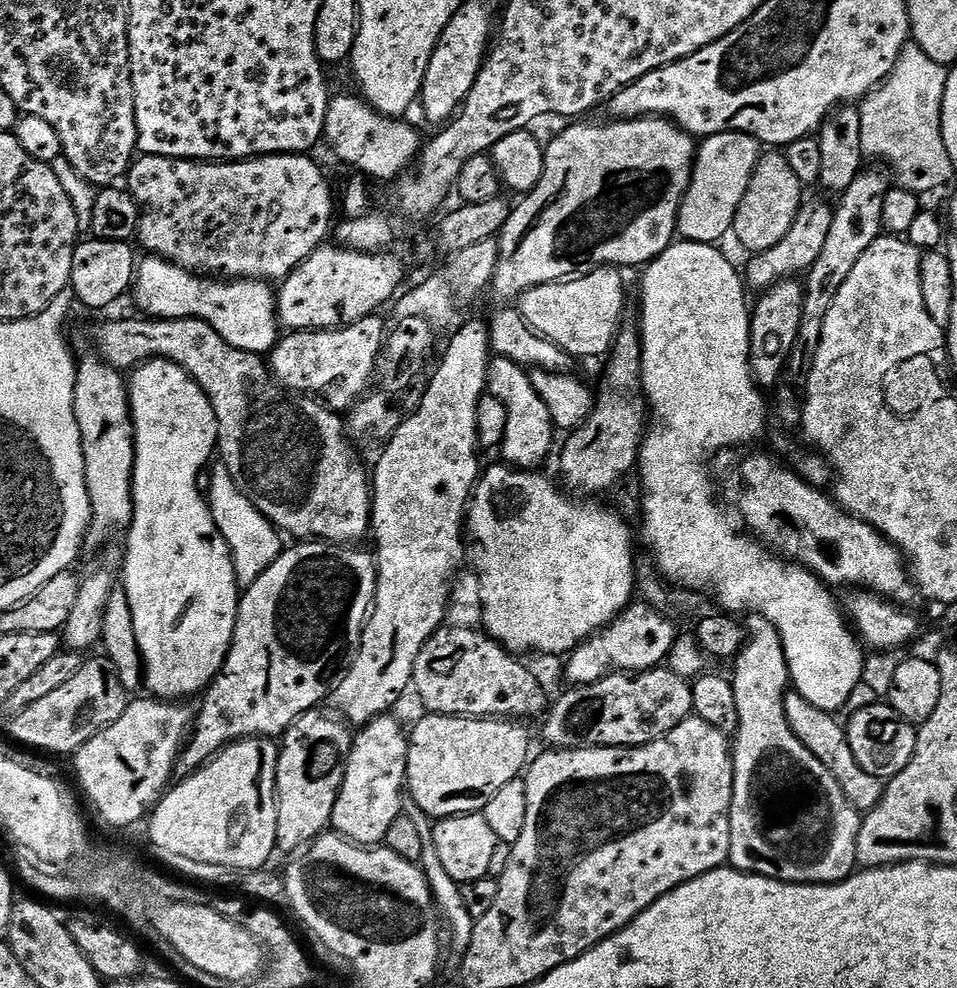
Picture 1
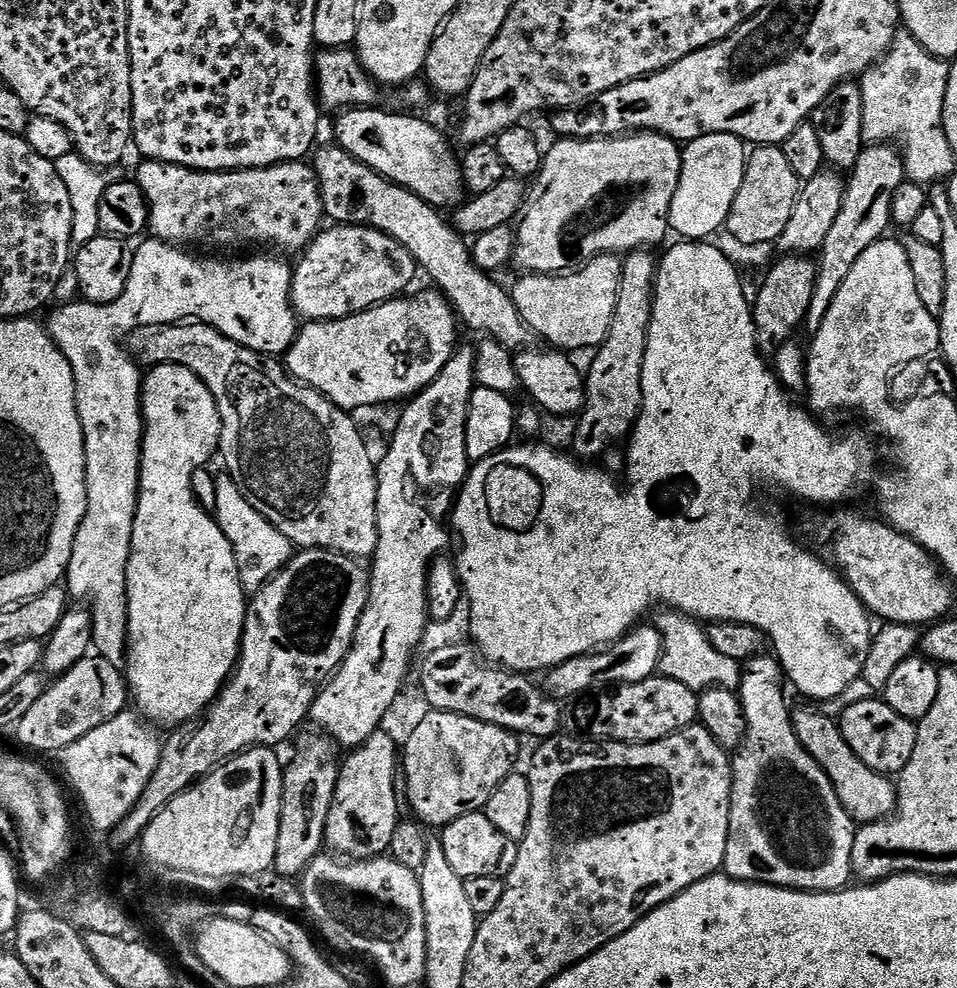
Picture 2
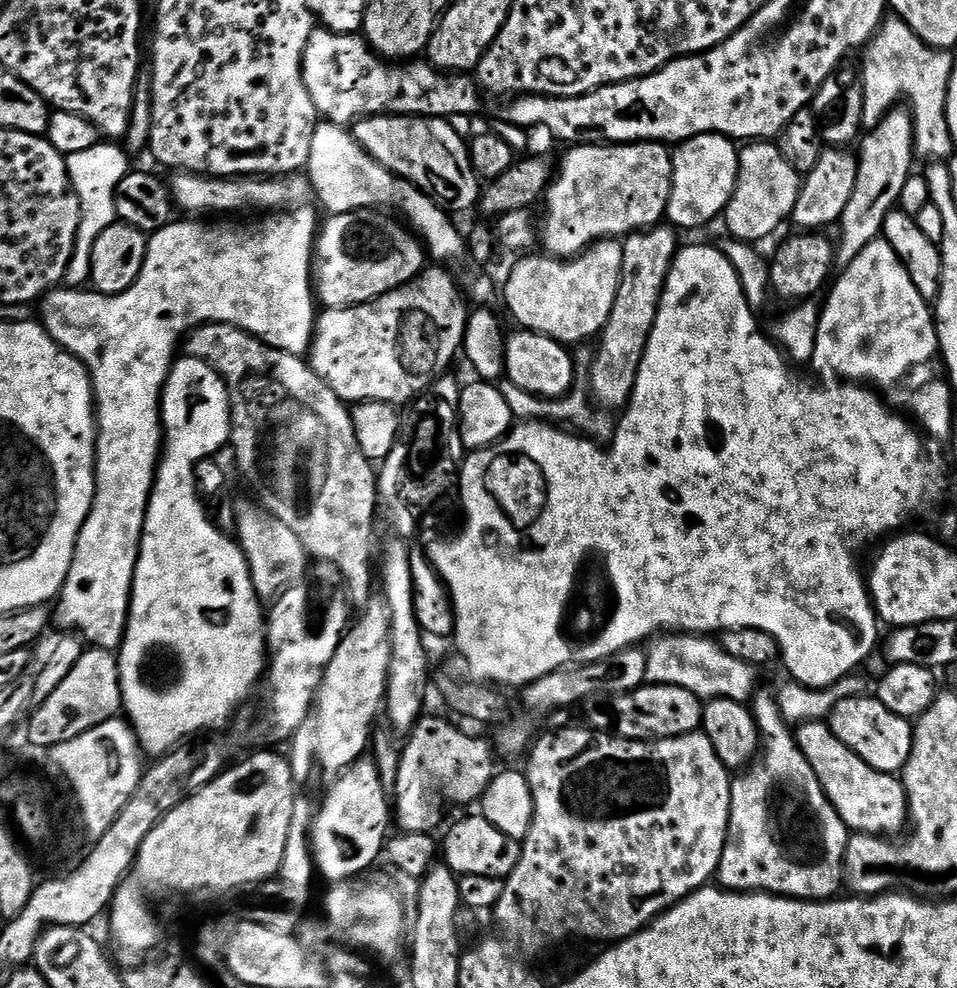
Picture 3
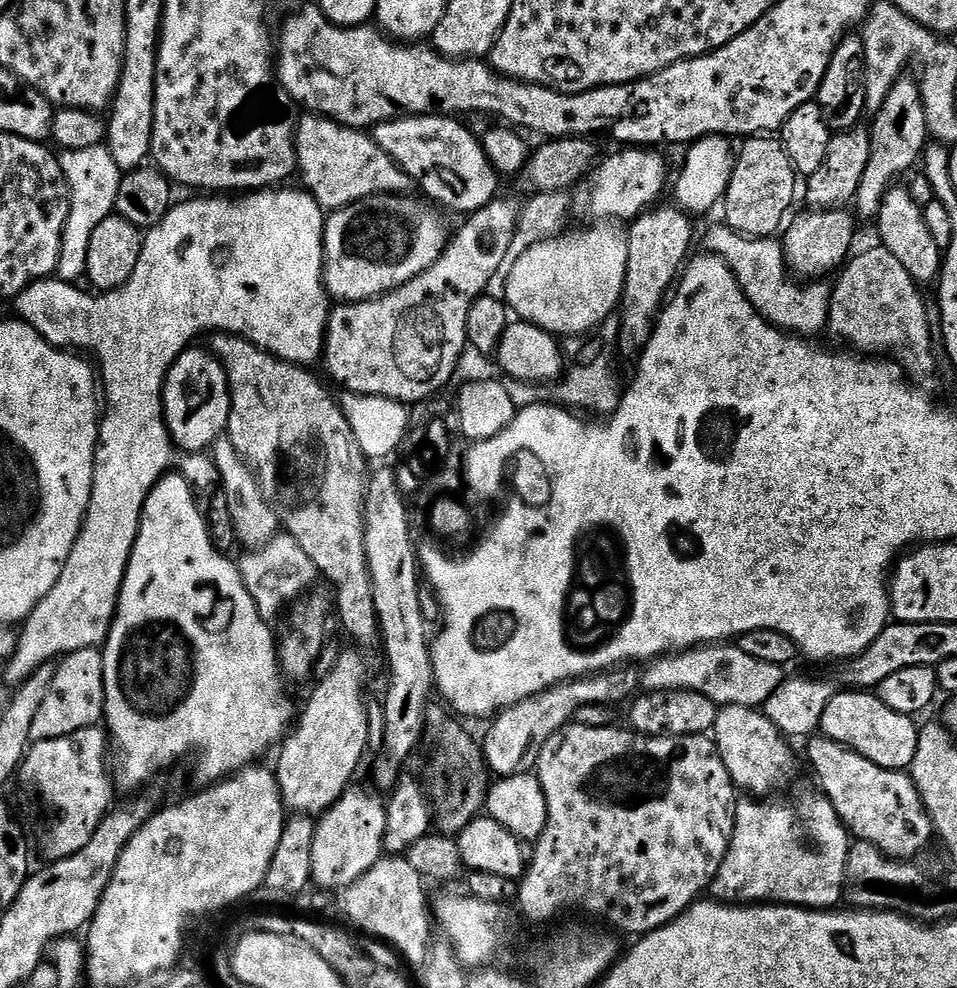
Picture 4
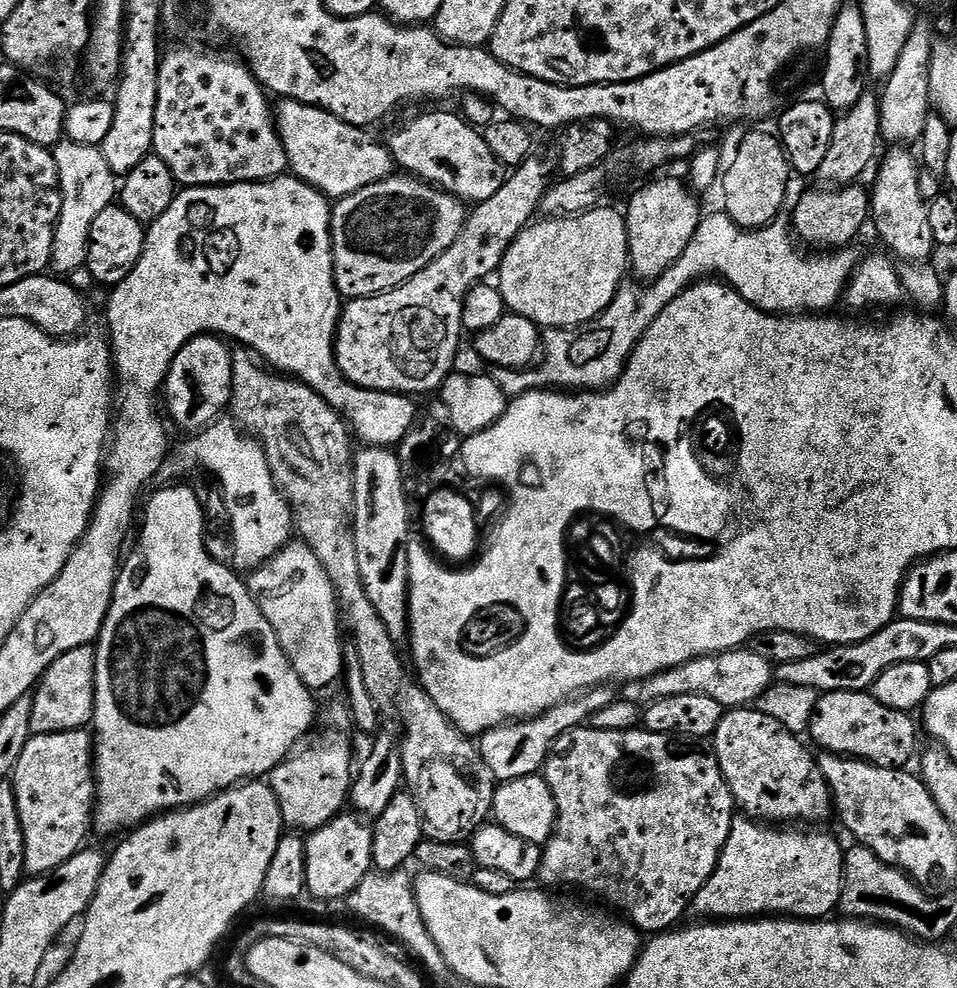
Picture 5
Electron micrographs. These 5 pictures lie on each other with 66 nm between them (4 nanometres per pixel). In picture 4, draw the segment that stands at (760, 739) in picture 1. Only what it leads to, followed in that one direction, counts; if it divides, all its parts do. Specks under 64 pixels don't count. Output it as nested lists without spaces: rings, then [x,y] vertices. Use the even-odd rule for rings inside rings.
[[[793,787],[789,796],[781,800],[777,798],[744,798],[736,805],[736,825],[730,838],[730,846],[726,850],[726,858],[722,858],[722,866],[718,874],[713,878],[710,885],[710,892],[715,899],[726,904],[738,904],[751,906],[754,904],[786,904],[797,908],[814,908],[817,910],[832,910],[837,907],[836,903],[844,900],[844,879],[846,878],[846,858],[850,847],[850,833],[838,818],[834,806],[824,797],[824,793],[812,788]]]

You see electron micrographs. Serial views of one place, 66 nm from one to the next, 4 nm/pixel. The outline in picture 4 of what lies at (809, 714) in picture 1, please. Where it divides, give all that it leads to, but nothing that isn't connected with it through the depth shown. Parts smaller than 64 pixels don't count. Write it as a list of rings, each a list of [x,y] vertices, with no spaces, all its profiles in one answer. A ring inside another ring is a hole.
[[[823,734],[813,735],[807,743],[809,743],[808,764],[812,767],[813,774],[816,775],[817,782],[815,781],[815,783],[818,785],[819,791],[823,792],[824,797],[832,803],[838,818],[856,840],[864,840],[867,844],[873,844],[893,860],[907,861],[916,858],[916,855],[928,843],[933,843],[932,819],[928,817],[926,806],[907,771],[895,772],[878,766],[874,762],[870,762],[870,758],[858,754],[844,744],[834,742]]]

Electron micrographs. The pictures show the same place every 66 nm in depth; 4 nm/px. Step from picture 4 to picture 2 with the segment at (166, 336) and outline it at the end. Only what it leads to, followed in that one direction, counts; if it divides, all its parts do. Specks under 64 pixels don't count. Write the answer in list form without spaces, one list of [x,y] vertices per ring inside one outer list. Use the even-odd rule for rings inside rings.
[[[172,246],[168,252],[156,248],[141,251],[134,258],[132,273],[124,293],[109,304],[91,304],[77,298],[71,304],[60,304],[46,320],[46,331],[70,362],[76,379],[76,404],[84,430],[86,454],[86,514],[76,531],[70,554],[66,587],[77,601],[92,596],[92,643],[95,651],[117,666],[125,663],[128,654],[128,559],[132,553],[132,535],[136,507],[140,501],[140,468],[144,457],[145,425],[142,411],[144,381],[133,353],[120,345],[123,336],[131,337],[136,329],[158,324],[199,322],[209,324],[223,336],[267,356],[287,353],[296,341],[298,317],[292,306],[293,265],[268,256],[248,256],[245,260],[219,260],[219,255],[191,256],[191,251]]]

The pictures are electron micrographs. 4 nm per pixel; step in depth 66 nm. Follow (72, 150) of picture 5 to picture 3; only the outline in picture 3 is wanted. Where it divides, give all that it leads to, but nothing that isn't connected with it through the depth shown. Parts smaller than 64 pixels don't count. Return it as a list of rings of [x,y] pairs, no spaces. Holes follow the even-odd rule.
[[[98,142],[90,146],[90,150],[70,154],[66,159],[70,182],[78,198],[80,221],[76,245],[73,246],[72,257],[68,263],[63,283],[69,288],[83,289],[90,281],[90,258],[94,250],[94,242],[98,242],[98,234],[102,234],[102,230],[106,230],[111,224],[117,223],[114,198],[118,190],[118,182],[122,182],[122,178],[126,178],[130,170],[130,164],[128,164],[130,156],[119,143]]]

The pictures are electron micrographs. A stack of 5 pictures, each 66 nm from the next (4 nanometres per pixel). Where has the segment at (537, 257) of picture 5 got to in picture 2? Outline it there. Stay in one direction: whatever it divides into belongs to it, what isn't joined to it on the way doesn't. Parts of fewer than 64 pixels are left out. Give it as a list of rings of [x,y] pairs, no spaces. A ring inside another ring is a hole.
[[[619,255],[599,256],[567,274],[524,274],[511,289],[514,306],[537,337],[553,349],[576,354],[579,348],[595,350],[606,338],[618,302],[624,265]]]

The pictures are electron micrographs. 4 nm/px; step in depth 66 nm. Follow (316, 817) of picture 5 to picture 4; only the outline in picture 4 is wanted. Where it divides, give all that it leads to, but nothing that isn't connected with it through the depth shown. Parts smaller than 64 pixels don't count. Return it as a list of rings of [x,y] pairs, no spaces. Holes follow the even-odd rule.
[[[341,651],[336,657],[336,662],[331,669],[323,673],[324,681],[317,686],[312,692],[312,701],[308,705],[303,705],[302,711],[299,713],[298,719],[295,721],[294,727],[291,729],[290,735],[279,745],[278,753],[280,757],[277,758],[275,764],[276,781],[280,787],[280,797],[284,799],[284,807],[289,813],[292,814],[303,814],[308,818],[316,818],[321,814],[333,808],[334,805],[340,799],[343,798],[345,792],[349,791],[350,785],[348,784],[352,780],[352,775],[356,772],[356,767],[360,764],[360,759],[363,758],[364,752],[369,751],[368,744],[368,709],[369,705],[364,704],[364,683],[368,680],[368,664],[364,661],[364,656],[360,652],[344,652]]]

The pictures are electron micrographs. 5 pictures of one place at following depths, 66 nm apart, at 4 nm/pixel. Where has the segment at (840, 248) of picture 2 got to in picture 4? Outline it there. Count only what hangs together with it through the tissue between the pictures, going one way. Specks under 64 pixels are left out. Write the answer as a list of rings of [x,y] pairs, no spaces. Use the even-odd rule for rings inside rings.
[[[905,74],[894,82],[890,94],[886,94],[886,102],[871,117],[870,131],[872,134],[872,149],[870,162],[866,162],[866,171],[862,173],[862,182],[858,182],[854,212],[861,221],[875,221],[878,210],[882,206],[882,198],[897,183],[903,172],[911,173],[912,167],[917,167],[923,157],[926,145],[929,143],[926,110],[922,102],[920,85],[911,75]]]

